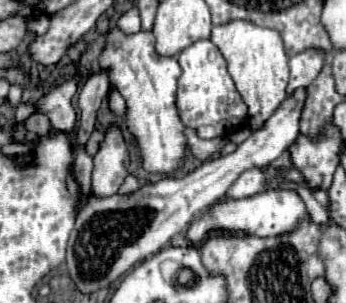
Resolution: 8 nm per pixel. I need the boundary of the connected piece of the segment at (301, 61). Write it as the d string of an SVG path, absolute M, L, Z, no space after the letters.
M316 50L300 52L298 56L290 58L290 82L286 88L286 94L292 96L298 88L306 88L322 70L326 64L326 54Z

